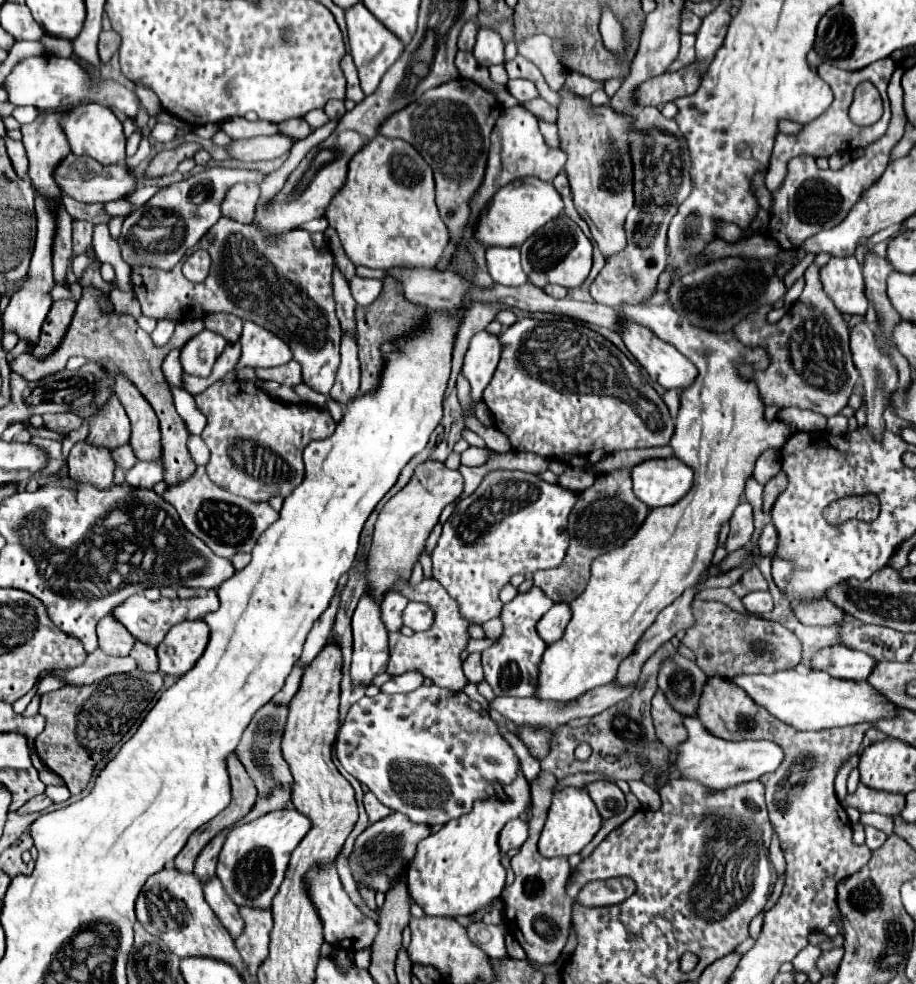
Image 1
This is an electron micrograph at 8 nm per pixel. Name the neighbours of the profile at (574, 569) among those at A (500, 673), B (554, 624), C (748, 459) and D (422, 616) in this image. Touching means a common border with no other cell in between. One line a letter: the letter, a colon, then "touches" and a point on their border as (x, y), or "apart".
A: touches (544, 592)
B: touches (561, 602)
C: touches (603, 554)
D: apart

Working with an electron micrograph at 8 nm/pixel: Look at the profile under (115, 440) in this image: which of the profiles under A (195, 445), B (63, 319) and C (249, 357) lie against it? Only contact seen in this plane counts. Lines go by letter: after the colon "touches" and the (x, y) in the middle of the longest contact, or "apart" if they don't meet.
A: apart
B: apart
C: apart

